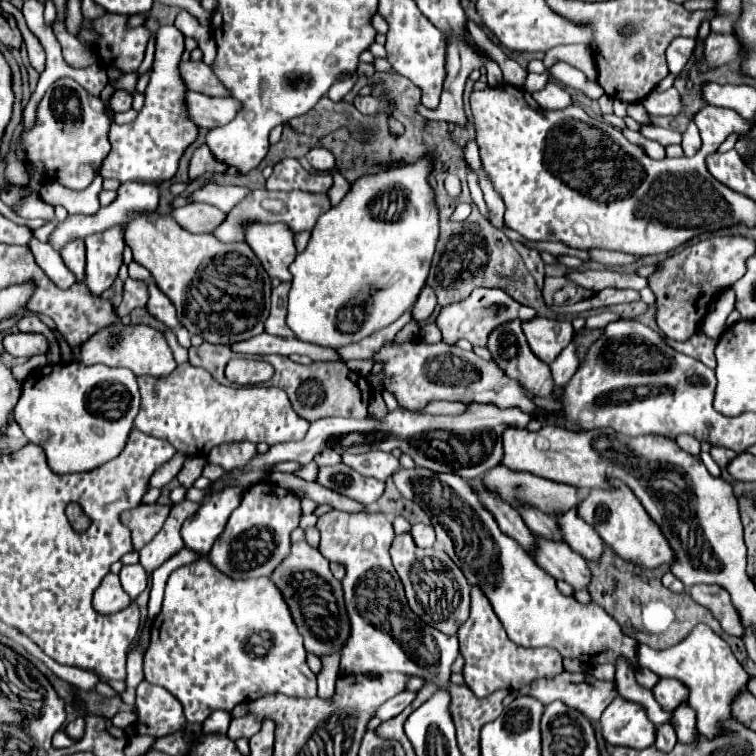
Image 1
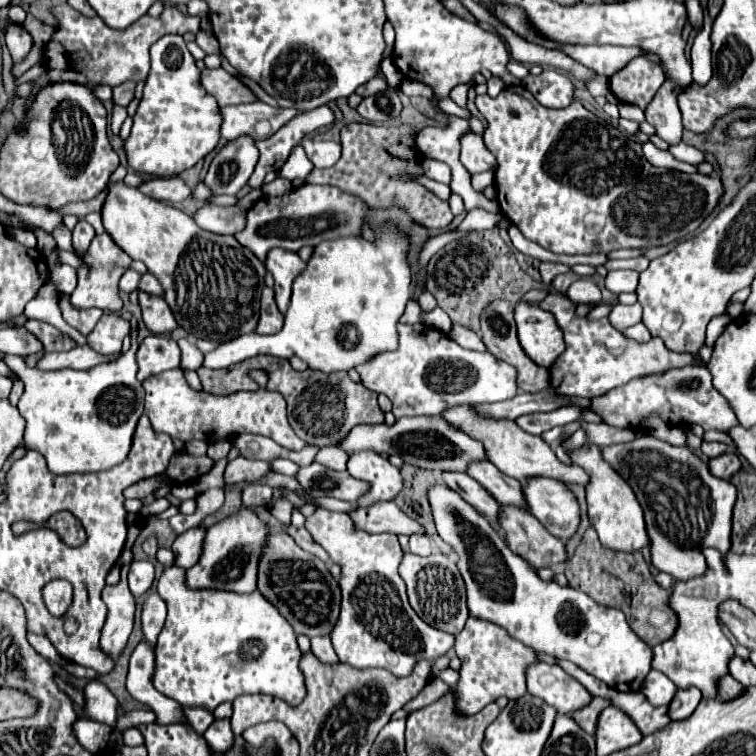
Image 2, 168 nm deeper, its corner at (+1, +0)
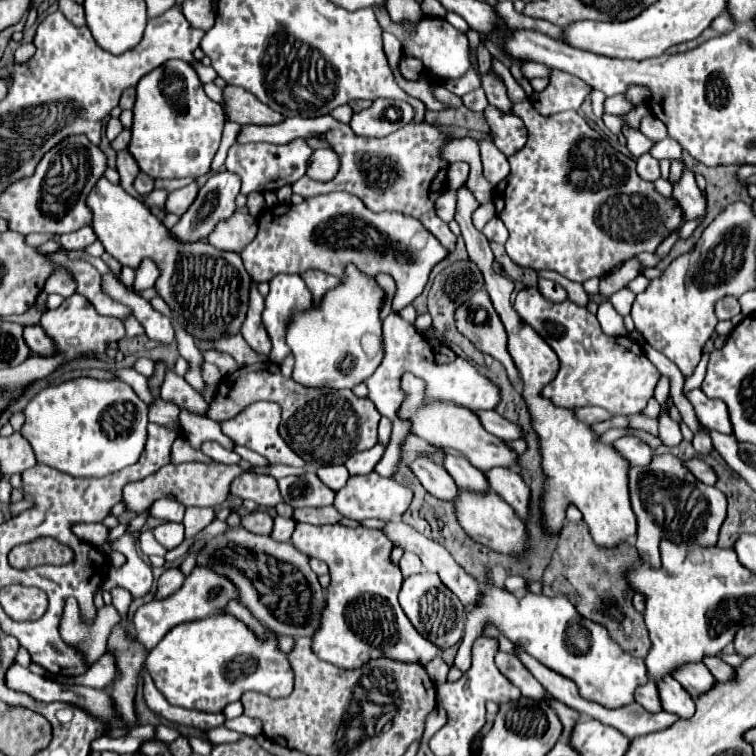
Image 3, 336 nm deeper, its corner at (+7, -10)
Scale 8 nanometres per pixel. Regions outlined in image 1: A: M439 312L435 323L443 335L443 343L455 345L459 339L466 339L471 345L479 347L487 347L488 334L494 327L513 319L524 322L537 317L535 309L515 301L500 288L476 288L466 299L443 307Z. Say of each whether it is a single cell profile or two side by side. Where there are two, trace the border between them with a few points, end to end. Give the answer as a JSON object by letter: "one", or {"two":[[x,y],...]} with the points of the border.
{"A":"one"}

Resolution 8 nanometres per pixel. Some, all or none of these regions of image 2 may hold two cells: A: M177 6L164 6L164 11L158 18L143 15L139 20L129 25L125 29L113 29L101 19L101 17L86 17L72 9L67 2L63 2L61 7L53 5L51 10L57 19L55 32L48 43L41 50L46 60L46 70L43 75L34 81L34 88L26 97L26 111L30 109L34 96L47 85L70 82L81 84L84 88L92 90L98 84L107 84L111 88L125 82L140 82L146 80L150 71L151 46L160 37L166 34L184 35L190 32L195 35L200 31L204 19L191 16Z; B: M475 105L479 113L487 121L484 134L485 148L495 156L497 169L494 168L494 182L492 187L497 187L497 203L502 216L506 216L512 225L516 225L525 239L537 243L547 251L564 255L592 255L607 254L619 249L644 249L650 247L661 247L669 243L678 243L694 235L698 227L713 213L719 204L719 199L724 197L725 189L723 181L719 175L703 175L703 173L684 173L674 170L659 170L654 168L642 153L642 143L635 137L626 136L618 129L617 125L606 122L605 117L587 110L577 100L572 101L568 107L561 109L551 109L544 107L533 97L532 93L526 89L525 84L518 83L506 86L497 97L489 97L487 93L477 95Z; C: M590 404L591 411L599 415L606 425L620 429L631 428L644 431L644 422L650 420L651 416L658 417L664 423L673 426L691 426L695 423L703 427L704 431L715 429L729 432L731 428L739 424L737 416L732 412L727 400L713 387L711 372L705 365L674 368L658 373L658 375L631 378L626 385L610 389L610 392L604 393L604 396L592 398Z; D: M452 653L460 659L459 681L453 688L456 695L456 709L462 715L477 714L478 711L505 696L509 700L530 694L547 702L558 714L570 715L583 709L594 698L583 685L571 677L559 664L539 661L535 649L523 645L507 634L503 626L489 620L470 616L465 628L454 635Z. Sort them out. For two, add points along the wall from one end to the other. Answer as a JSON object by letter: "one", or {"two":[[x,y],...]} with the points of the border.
{"A":"one","B":"one","C":"one","D":{"two":[[539,662],[536,661],[531,664],[525,671],[525,687],[528,693]]}}

